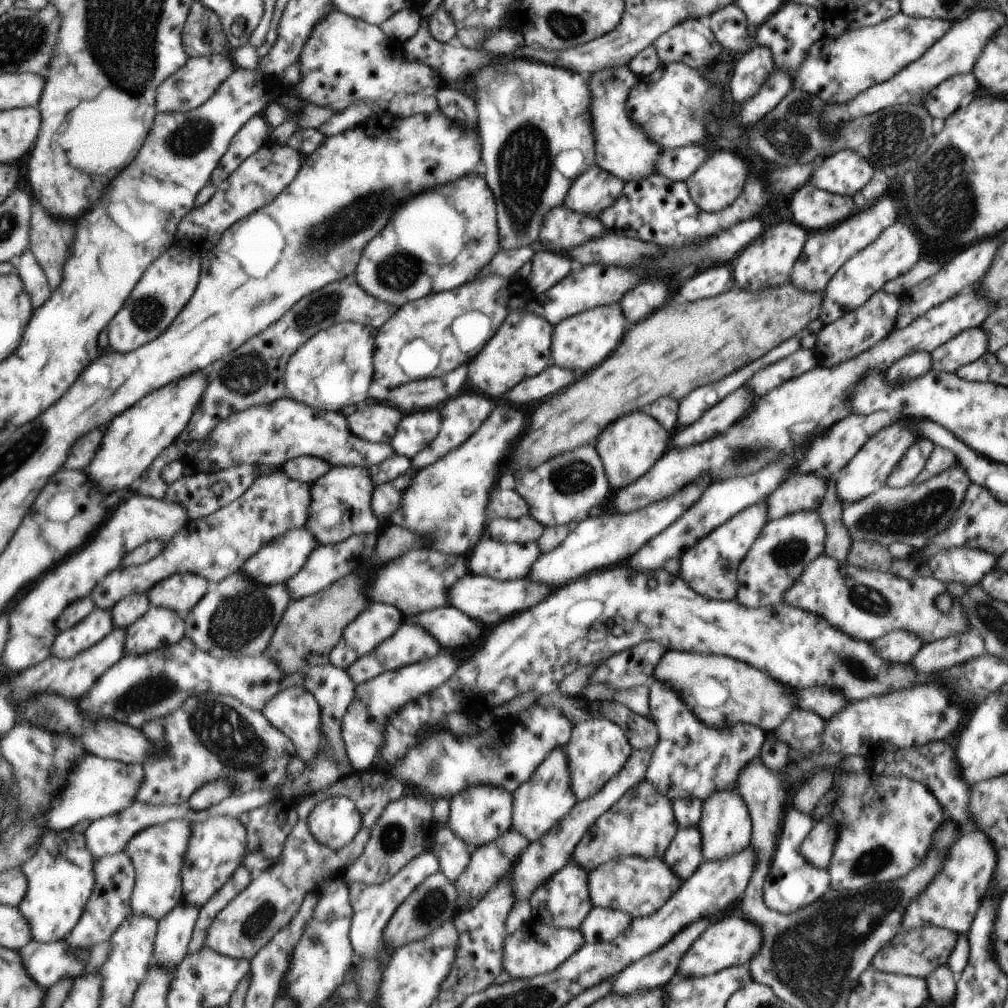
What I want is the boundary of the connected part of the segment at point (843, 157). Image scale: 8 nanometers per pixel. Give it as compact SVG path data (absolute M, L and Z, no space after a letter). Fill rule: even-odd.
M839 151L813 170L808 180L815 188L839 196L859 194L873 178L875 168L853 151Z

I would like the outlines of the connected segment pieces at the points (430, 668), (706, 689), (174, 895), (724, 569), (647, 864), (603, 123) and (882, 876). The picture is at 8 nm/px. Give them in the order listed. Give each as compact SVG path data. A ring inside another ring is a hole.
M438 652L433 659L384 672L374 679L355 685L355 700L345 713L342 722L342 735L354 771L366 771L373 768L379 756L379 750L383 748L384 727L388 724L387 719L393 718L395 713L405 708L407 704L411 704L412 701L441 687L458 670L459 664L460 662L457 662L453 654Z
M665 652L652 672L653 680L661 682L677 696L683 690L683 702L691 708L697 720L703 720L709 728L725 728L737 722L751 724L767 730L776 729L793 709L794 696L785 692L787 686L767 678L763 672L753 670L747 664L735 662L727 656L697 656L685 652ZM699 696L699 698L697 698Z
M187 819L170 820L137 833L126 847L138 870L134 888L133 908L135 915L155 917L158 921L168 915L186 898L182 868L194 834L194 823Z
M763 500L744 508L721 526L709 531L703 540L699 540L699 544L695 543L693 547L687 548L687 552L683 552L679 560L679 578L687 580L687 584L691 584L695 592L699 592L699 596L707 597L709 600L732 601L738 585L736 579L738 564L767 523L767 506L769 502Z
M631 856L603 863L589 872L590 900L593 907L620 910L633 917L653 915L681 886L681 881L661 859Z
M626 66L602 69L588 78L590 93L589 124L594 138L595 163L624 182L645 179L656 172L662 148L630 119L627 98L638 78Z
M870 766L856 773L834 771L833 774L830 788L837 798L830 804L827 818L821 819L833 822L838 828L833 854L825 868L828 886L836 891L857 891L903 878L921 864L931 834L943 820L940 801L923 784L905 776L887 778L871 774Z

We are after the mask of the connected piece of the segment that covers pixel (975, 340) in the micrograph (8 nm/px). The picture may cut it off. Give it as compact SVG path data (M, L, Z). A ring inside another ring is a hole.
M974 327L959 332L953 339L930 352L930 369L944 373L954 373L966 364L973 363L987 353L989 338L981 328Z

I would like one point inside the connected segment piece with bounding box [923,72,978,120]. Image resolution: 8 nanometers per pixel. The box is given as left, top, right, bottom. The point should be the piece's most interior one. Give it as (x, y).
(948, 96)

